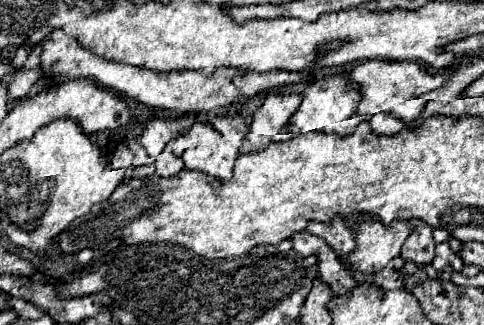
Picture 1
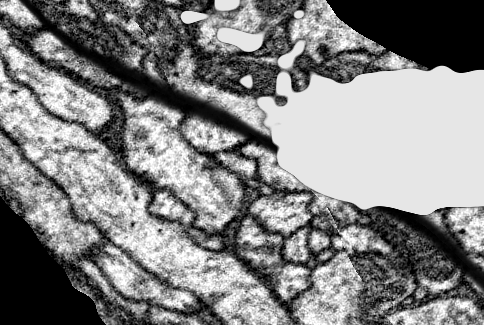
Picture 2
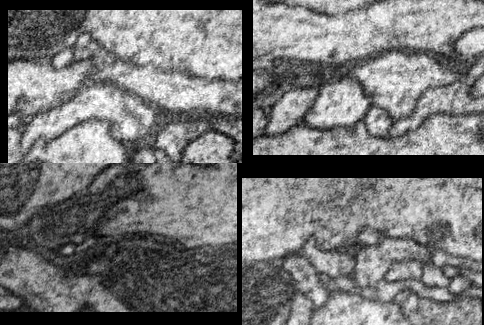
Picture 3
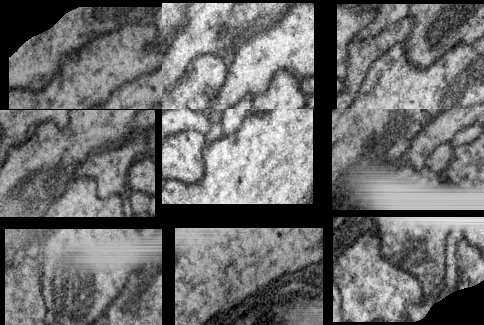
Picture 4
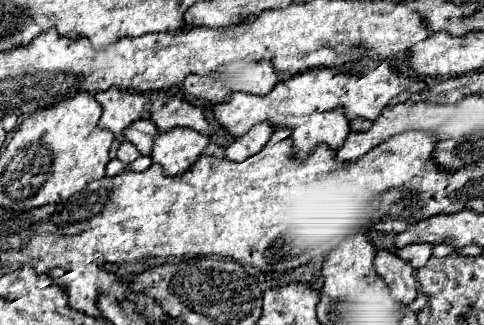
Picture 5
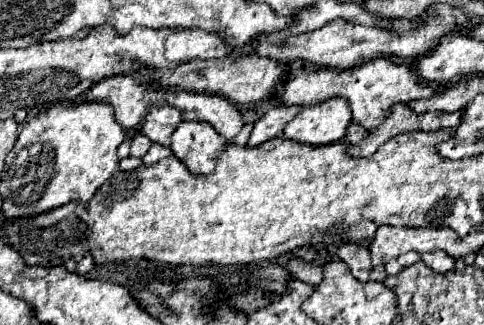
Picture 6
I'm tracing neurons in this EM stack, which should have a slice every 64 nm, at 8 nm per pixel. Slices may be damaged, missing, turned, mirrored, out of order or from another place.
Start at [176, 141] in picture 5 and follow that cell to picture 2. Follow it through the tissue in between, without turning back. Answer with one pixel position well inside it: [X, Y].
[285, 210]

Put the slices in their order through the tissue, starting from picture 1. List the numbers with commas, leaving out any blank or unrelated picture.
1, 3, 6, 4, 5, 2

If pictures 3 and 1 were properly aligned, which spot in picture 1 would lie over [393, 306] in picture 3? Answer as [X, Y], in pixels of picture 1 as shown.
[408, 289]

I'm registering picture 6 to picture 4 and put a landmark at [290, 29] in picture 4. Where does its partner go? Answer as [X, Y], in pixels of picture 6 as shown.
[362, 77]

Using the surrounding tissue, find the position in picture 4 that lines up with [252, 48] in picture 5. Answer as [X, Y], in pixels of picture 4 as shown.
[190, 46]

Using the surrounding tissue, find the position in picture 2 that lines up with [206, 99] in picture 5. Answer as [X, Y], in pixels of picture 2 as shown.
[222, 229]

